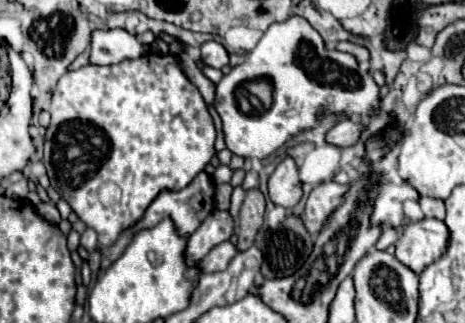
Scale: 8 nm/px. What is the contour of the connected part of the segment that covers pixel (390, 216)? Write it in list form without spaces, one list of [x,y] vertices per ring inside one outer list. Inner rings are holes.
[[[383,182],[379,188],[379,198],[375,202],[371,222],[373,224],[387,224],[387,226],[393,226],[397,230],[403,230],[405,218],[403,218],[401,202],[407,198],[411,198],[411,200],[419,198],[419,194],[409,184],[403,182],[401,186],[395,186],[391,182]]]

